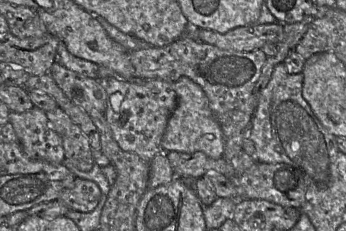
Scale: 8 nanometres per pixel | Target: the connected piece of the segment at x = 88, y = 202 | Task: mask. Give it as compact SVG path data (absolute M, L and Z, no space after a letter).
M76 178L74 183L62 192L58 200L69 210L89 213L97 207L100 197L101 191L95 182Z

